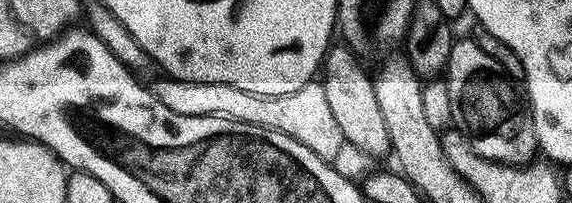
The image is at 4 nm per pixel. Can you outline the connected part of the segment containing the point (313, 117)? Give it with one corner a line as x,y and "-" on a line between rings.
163,77
159,87
157,86
157,94
159,100
169,105
171,111
182,115
225,117
242,123
252,123
258,127
268,127
301,141
301,145
313,149
317,157
328,161
335,161
345,150
343,134
341,129
337,129
337,121
333,118
333,112
329,110
325,89
319,81
307,83
301,89
297,89
297,93
254,95
224,83
182,83
179,79

